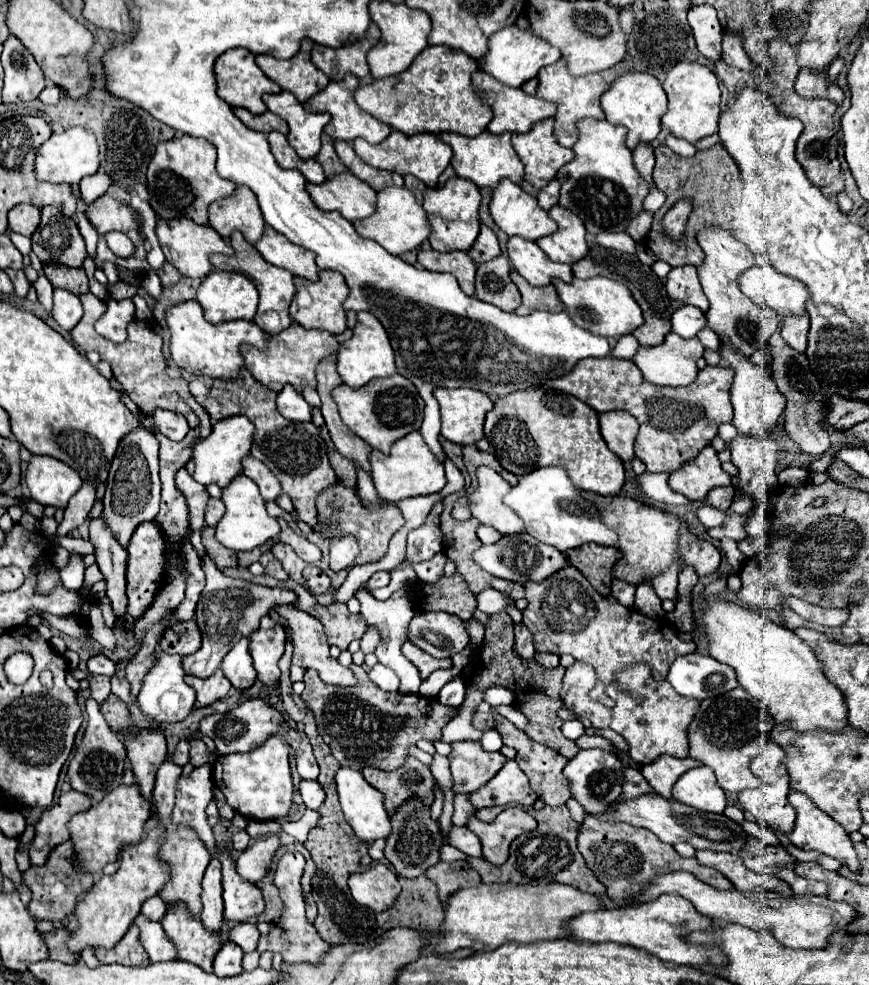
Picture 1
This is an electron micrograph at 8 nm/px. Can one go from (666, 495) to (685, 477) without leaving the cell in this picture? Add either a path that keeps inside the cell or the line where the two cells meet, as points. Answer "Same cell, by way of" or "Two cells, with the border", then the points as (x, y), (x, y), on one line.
Two cells, with the border (669, 475), (668, 482), (670, 488), (674, 492), (677, 492), (678, 494), (685, 496), (689, 501), (691, 501), (692, 505)

